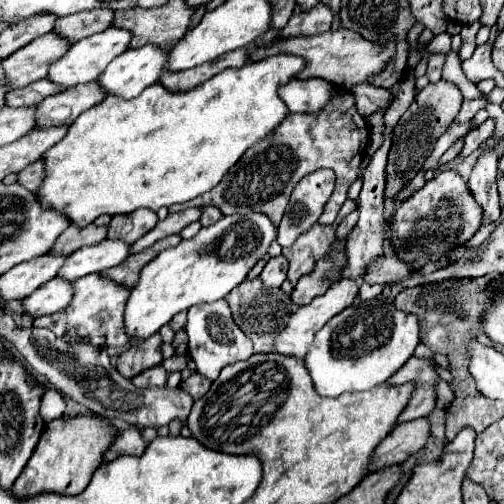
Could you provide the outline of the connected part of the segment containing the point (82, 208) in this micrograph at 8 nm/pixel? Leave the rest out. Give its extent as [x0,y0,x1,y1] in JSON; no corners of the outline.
[37,54,305,226]

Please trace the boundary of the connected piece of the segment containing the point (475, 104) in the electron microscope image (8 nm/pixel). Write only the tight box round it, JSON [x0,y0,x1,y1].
[455,98,485,124]

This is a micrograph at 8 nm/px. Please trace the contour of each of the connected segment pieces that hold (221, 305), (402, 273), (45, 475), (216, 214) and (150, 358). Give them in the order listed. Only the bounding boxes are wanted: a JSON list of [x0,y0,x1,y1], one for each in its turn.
[[185,300,253,380],[363,254,411,286],[11,414,119,500],[201,206,223,226],[117,334,163,378]]

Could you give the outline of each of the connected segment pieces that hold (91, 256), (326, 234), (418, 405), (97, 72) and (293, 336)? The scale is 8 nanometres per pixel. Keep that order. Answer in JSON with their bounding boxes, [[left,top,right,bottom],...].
[[59,238,131,280],[283,222,337,286],[389,356,439,422],[49,28,131,88],[275,276,359,358]]

